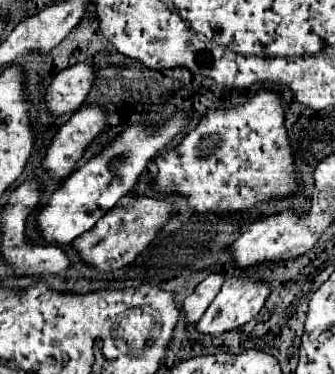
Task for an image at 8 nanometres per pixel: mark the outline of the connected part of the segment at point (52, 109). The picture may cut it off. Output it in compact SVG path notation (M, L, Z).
M88 62L70 66L58 72L54 80L50 82L50 86L46 88L44 100L46 100L48 112L54 118L68 114L68 112L76 112L92 88L94 76L96 74L92 70L92 64Z

